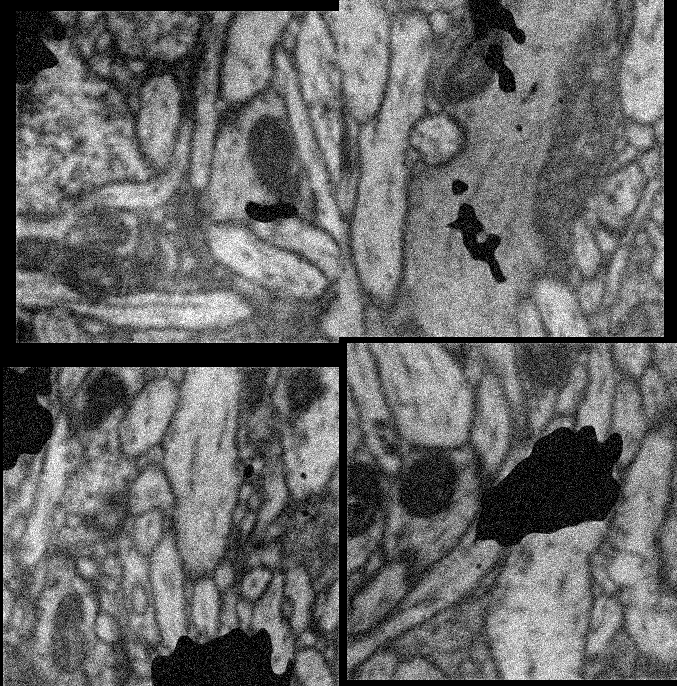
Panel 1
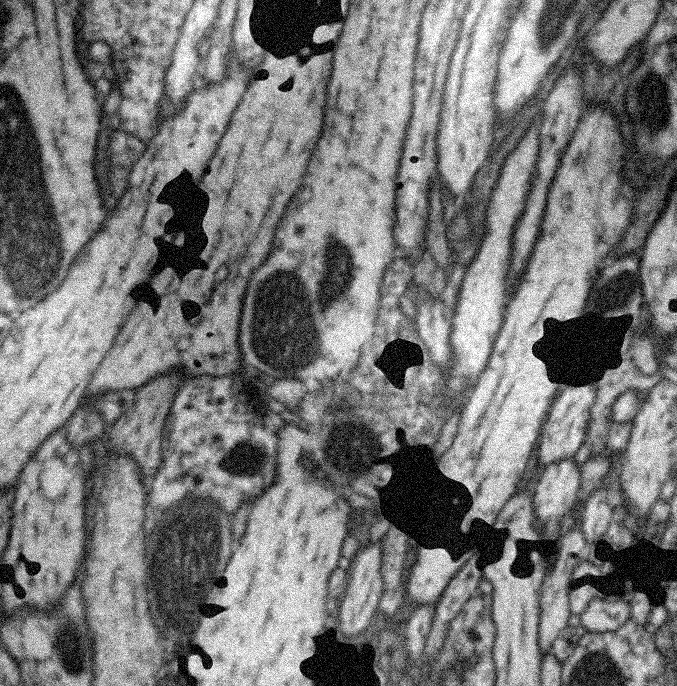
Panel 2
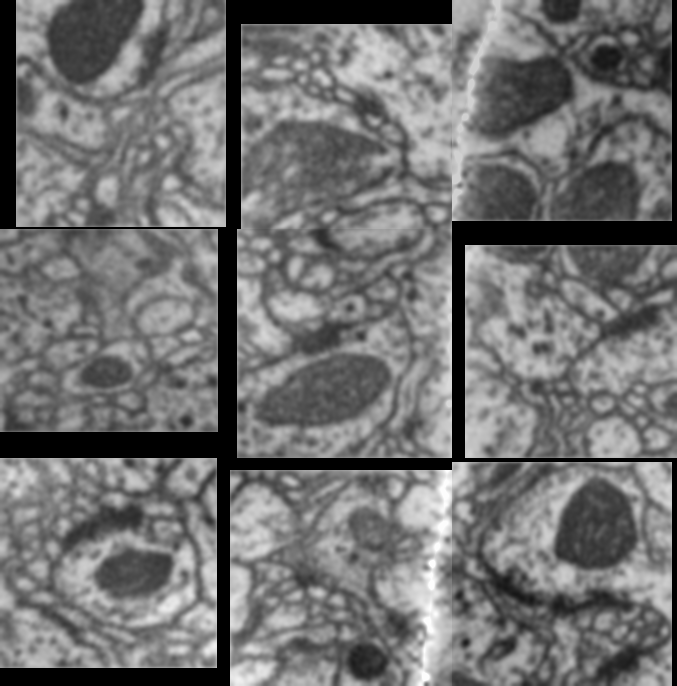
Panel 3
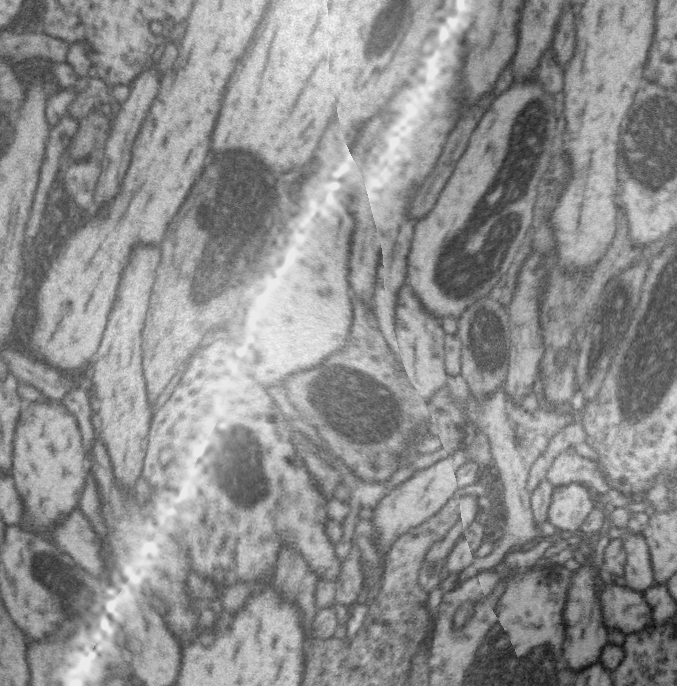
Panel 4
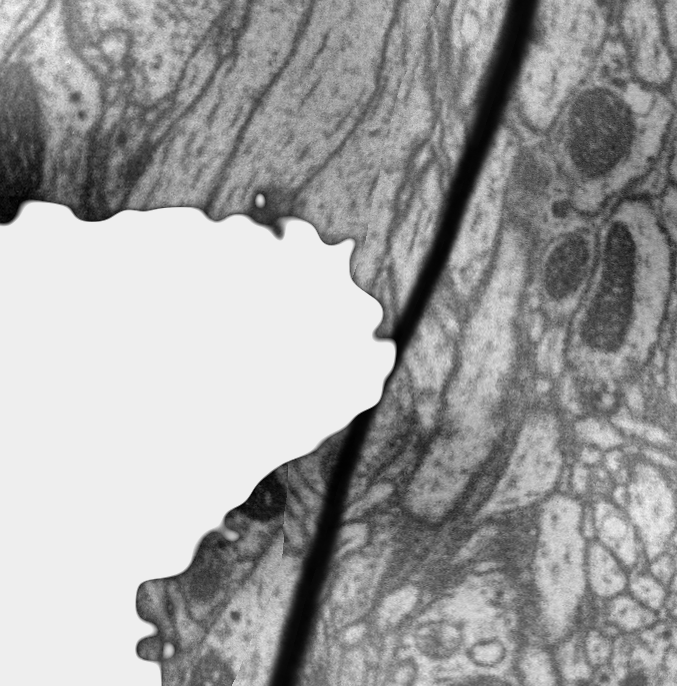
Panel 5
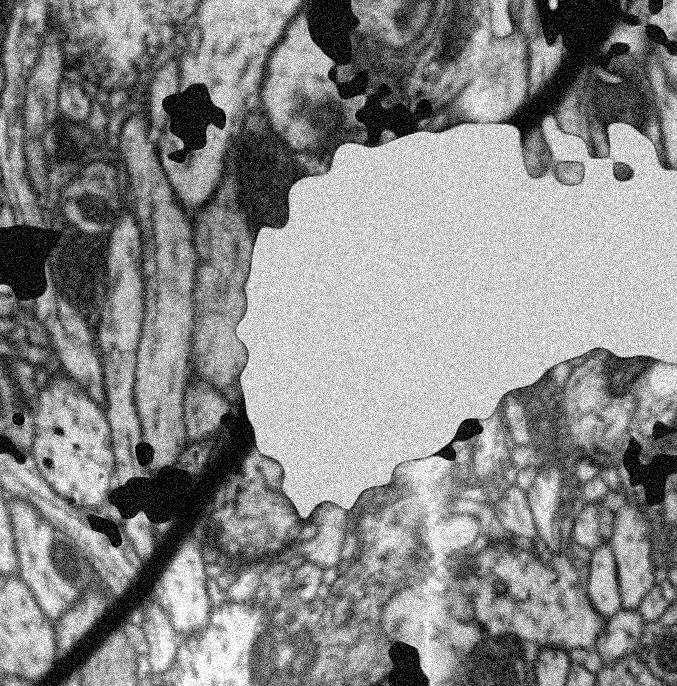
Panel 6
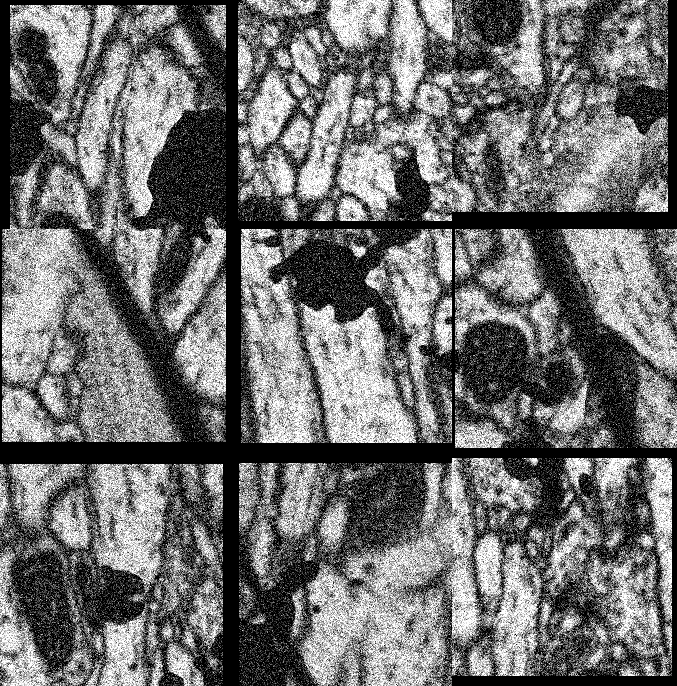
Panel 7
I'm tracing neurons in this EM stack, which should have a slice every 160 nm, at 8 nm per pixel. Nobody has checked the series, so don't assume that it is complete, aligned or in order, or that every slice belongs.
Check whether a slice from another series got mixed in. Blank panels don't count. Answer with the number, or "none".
3

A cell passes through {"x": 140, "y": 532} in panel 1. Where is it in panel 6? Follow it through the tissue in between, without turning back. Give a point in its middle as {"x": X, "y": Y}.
{"x": 459, "y": 530}

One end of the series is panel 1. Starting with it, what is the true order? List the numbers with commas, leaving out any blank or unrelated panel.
1, 7, 6, 4, 5, 2

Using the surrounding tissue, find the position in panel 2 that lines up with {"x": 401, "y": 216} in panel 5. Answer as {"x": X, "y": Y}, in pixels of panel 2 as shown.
{"x": 395, "y": 220}

